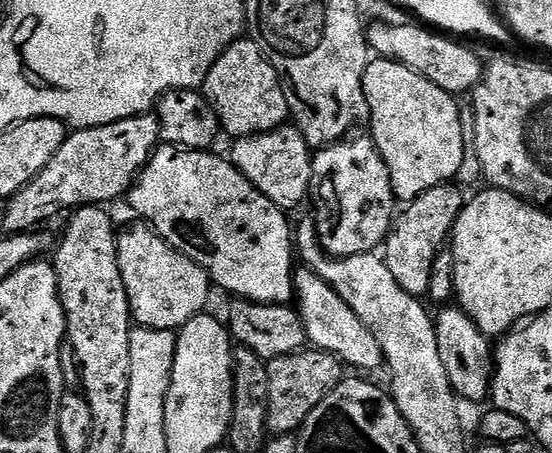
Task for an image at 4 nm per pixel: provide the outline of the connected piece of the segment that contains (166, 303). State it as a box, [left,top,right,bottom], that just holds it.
[117,225,212,330]

